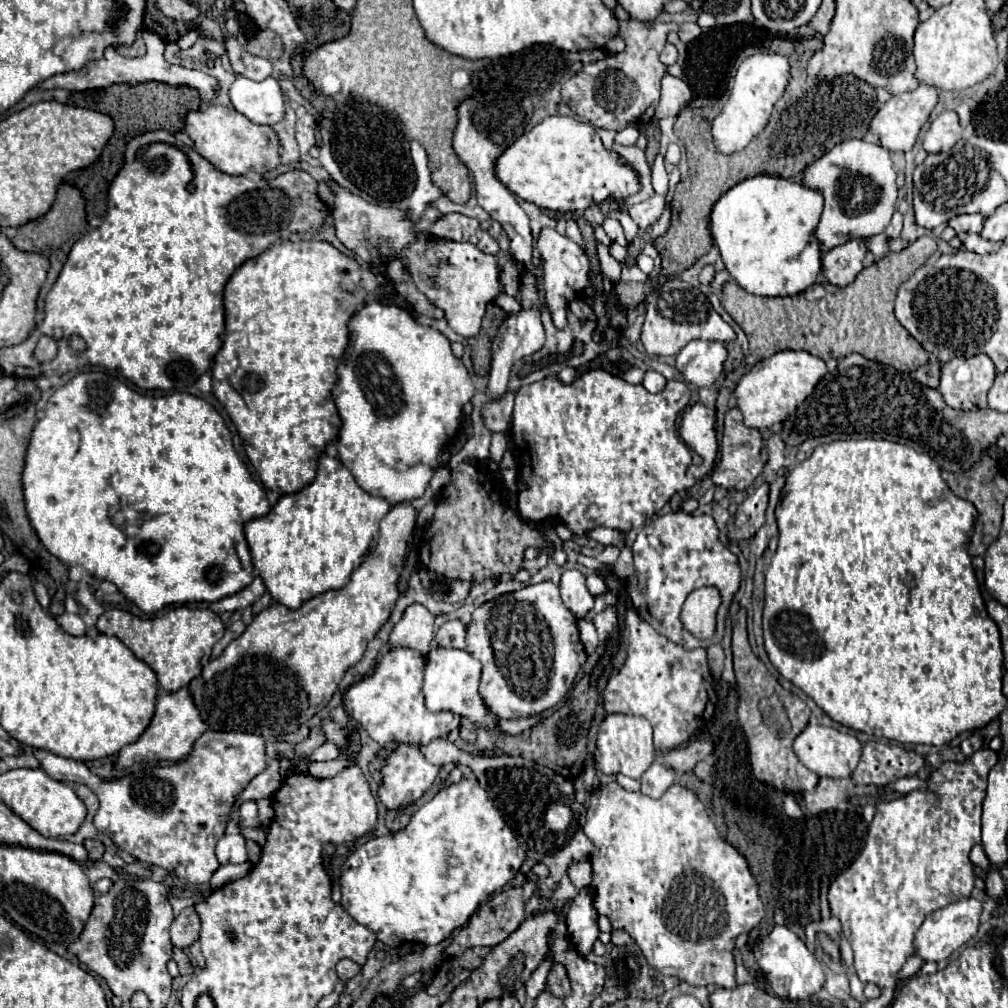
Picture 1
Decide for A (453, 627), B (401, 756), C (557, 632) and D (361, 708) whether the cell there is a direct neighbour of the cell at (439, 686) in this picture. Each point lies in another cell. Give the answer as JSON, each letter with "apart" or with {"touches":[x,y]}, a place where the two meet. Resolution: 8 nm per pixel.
{"A":{"touches":[451,647]},"B":"apart","C":{"touches":[479,679]},"D":{"touches":[424,697]}}

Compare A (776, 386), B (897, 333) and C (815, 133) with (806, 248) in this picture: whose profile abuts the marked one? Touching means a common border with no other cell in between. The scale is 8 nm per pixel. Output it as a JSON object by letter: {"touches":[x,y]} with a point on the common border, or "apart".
{"A":"apart","B":{"touches":[745,289]},"C":{"touches":[735,185]}}

